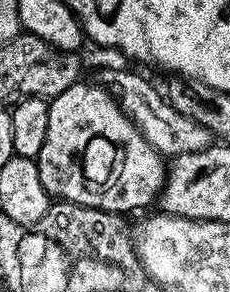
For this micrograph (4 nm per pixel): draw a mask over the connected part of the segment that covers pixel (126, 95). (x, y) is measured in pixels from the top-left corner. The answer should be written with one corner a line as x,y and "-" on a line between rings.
103,69
97,81
123,108
123,114
139,128
141,135
145,135
148,143
164,158
187,155
193,151
205,151
212,145
211,133
205,127
201,127
201,123
189,119
189,115
181,115
181,111
174,109
165,100
162,92
156,86
154,89
141,74
134,73
131,69

